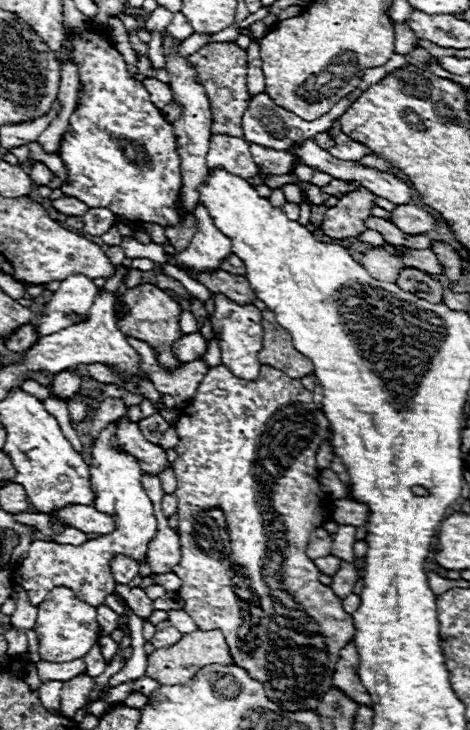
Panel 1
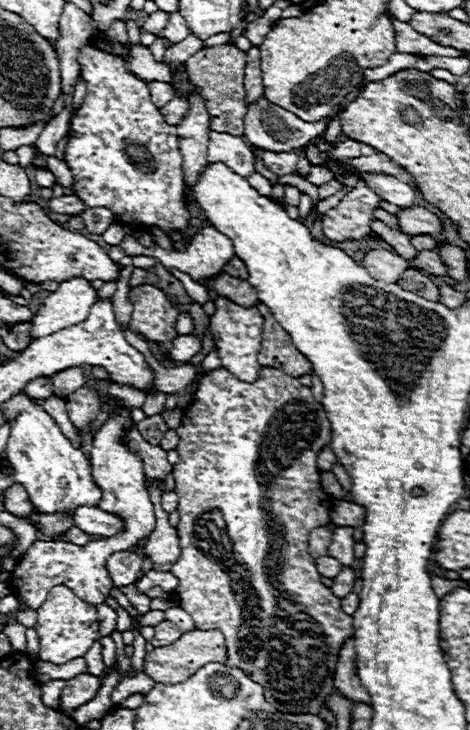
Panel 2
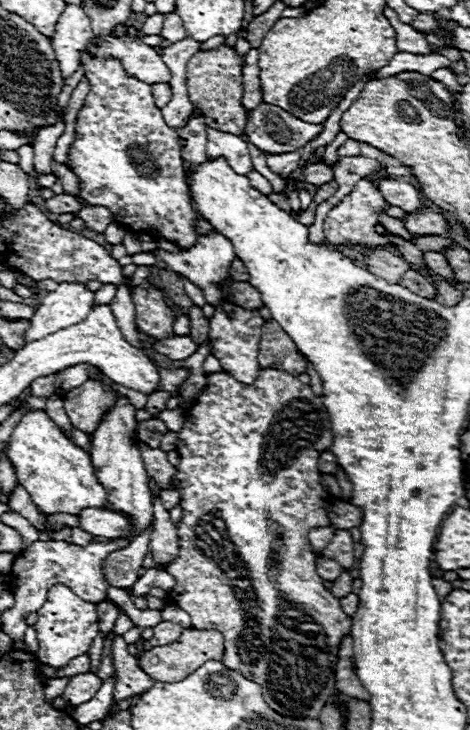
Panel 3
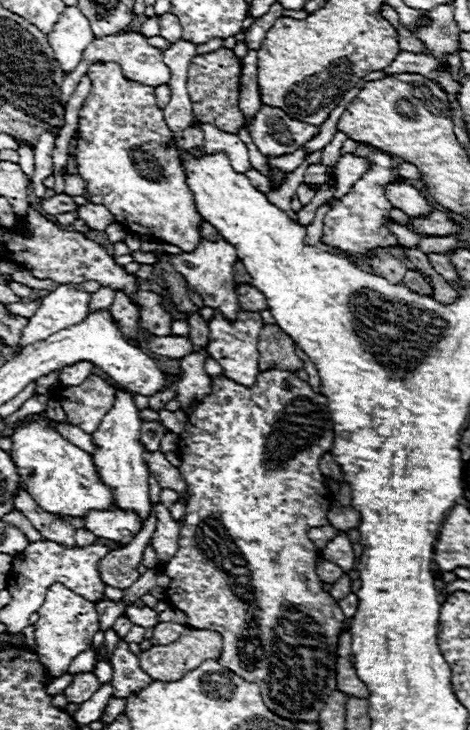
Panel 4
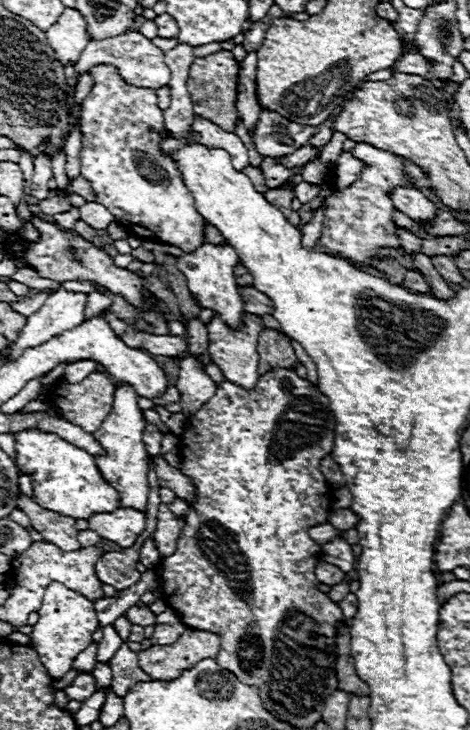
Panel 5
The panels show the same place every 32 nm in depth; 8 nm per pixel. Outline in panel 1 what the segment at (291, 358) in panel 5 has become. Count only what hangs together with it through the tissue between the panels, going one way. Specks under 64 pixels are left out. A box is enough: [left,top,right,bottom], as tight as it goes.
[258,310,312,378]

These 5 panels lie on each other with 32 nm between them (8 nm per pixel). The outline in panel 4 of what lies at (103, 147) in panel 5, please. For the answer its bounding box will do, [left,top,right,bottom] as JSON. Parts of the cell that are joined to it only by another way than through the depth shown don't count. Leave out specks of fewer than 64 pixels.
[74,62,200,252]

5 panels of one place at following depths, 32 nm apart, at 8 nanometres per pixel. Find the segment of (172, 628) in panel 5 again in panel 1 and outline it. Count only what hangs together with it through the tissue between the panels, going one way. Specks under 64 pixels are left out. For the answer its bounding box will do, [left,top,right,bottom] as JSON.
[150,620,182,648]

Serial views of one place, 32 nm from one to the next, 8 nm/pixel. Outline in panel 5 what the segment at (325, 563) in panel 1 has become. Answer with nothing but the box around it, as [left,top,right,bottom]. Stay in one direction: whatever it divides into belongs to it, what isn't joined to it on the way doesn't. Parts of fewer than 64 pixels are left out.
[316,560,346,586]

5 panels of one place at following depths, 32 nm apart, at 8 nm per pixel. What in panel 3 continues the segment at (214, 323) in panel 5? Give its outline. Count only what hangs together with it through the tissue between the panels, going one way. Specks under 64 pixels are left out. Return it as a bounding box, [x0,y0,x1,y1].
[210,304,264,384]

